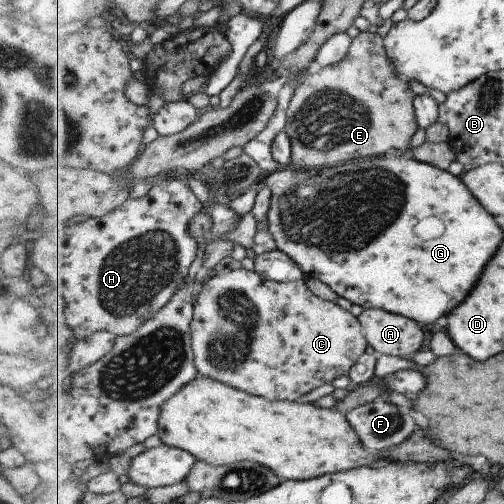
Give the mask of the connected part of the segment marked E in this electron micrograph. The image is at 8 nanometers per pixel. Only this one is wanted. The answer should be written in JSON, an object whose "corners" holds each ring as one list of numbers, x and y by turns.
{"corners":[[368,31,353,36,349,54,341,62,322,67,318,72,305,76,295,88,287,108,284,127,292,142,292,166,307,170,371,157,411,158,413,150,409,148,419,127,414,107,415,97,409,81,404,81,396,73,383,37]]}

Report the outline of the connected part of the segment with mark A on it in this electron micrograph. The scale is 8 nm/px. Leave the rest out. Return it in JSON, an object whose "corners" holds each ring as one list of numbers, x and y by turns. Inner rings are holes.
{"corners":[[364,309,358,316,368,344,379,355,411,359,423,346,425,332,415,319,385,309]]}

